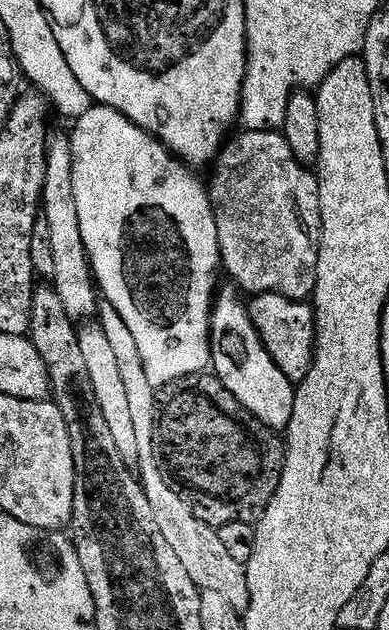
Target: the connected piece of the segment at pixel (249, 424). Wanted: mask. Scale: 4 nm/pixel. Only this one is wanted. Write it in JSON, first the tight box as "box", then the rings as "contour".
{"box":[155,373,284,528],"contour":[[[214,373],[190,374],[162,387],[157,398],[155,458],[173,492],[177,492],[177,496],[181,496],[181,500],[185,500],[205,524],[216,528],[234,522],[257,524],[277,492],[284,457],[284,439],[258,422]]]}

